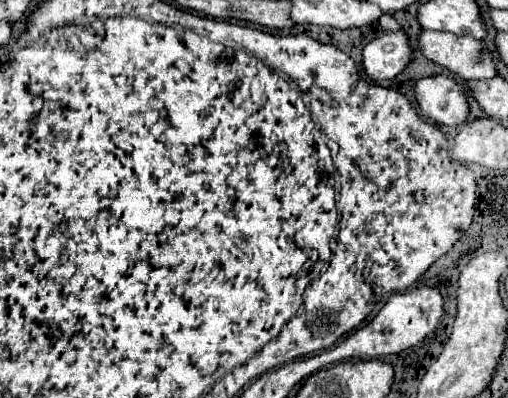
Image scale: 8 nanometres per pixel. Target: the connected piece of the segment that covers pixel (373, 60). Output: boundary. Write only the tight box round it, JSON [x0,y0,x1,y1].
[363,31,411,81]

